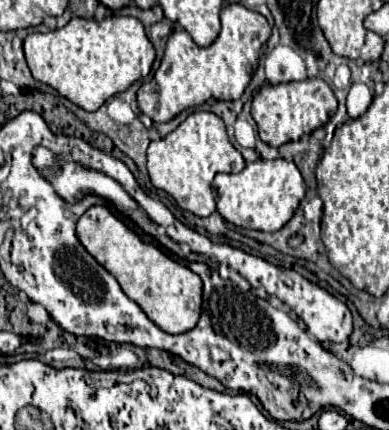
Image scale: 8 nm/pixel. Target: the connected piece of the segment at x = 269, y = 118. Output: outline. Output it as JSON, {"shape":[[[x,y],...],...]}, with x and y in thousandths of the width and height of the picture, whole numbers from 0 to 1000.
{"shape":[[[787,181],[776,191],[740,191],[694,200],[679,195],[648,233],[648,274],[663,288],[668,326],[689,340],[725,340],[751,326],[771,326],[776,312],[797,312],[828,298],[864,260],[864,223],[833,186]]]}

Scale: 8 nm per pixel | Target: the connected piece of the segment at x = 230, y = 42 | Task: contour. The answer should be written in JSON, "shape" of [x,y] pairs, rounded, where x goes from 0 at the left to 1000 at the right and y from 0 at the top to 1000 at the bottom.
{"shape":[[[581,9],[566,28],[571,70],[545,107],[509,107],[483,74],[447,70],[427,102],[427,126],[396,181],[360,200],[355,247],[396,284],[432,284],[452,265],[514,247],[540,228],[612,233],[643,195],[658,158],[674,102],[694,88],[694,60],[679,37],[622,9]]]}

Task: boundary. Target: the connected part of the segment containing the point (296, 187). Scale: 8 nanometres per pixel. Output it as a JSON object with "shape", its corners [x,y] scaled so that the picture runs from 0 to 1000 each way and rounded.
{"shape":[[[730,367],[715,372],[658,372],[632,381],[612,405],[555,405],[545,423],[555,442],[555,474],[571,507],[612,530],[643,530],[668,540],[720,535],[756,498],[787,451],[787,428],[756,377]]]}

